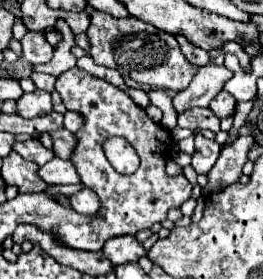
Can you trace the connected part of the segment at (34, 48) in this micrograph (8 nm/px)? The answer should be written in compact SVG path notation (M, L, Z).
M28 31L22 37L22 49L24 49L24 59L28 63L48 63L52 59L54 47L46 41L44 33L36 33L36 31Z

